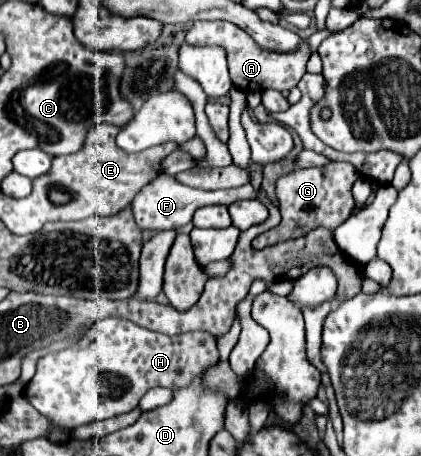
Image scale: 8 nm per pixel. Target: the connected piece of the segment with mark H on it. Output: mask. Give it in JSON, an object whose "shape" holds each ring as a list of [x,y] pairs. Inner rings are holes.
{"shape":[[[105,318],[71,348],[39,358],[37,374],[27,384],[25,398],[51,424],[73,430],[89,422],[131,412],[151,388],[187,388],[195,376],[217,360],[219,350],[215,336],[209,332],[165,336],[123,318]]]}

